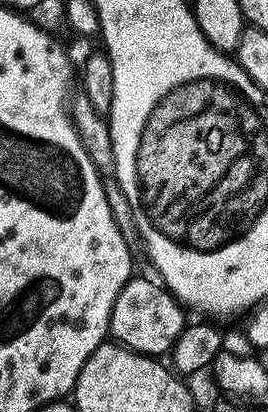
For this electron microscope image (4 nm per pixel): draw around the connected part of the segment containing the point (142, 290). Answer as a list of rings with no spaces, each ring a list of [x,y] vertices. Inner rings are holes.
[[[134,276],[126,282],[120,292],[120,296],[116,298],[113,312],[110,313],[110,334],[115,341],[126,346],[127,349],[134,350],[139,354],[162,356],[162,353],[169,353],[173,349],[175,341],[185,330],[186,320],[184,320],[184,313],[186,312],[182,304],[166,287],[159,281],[152,280]]]

